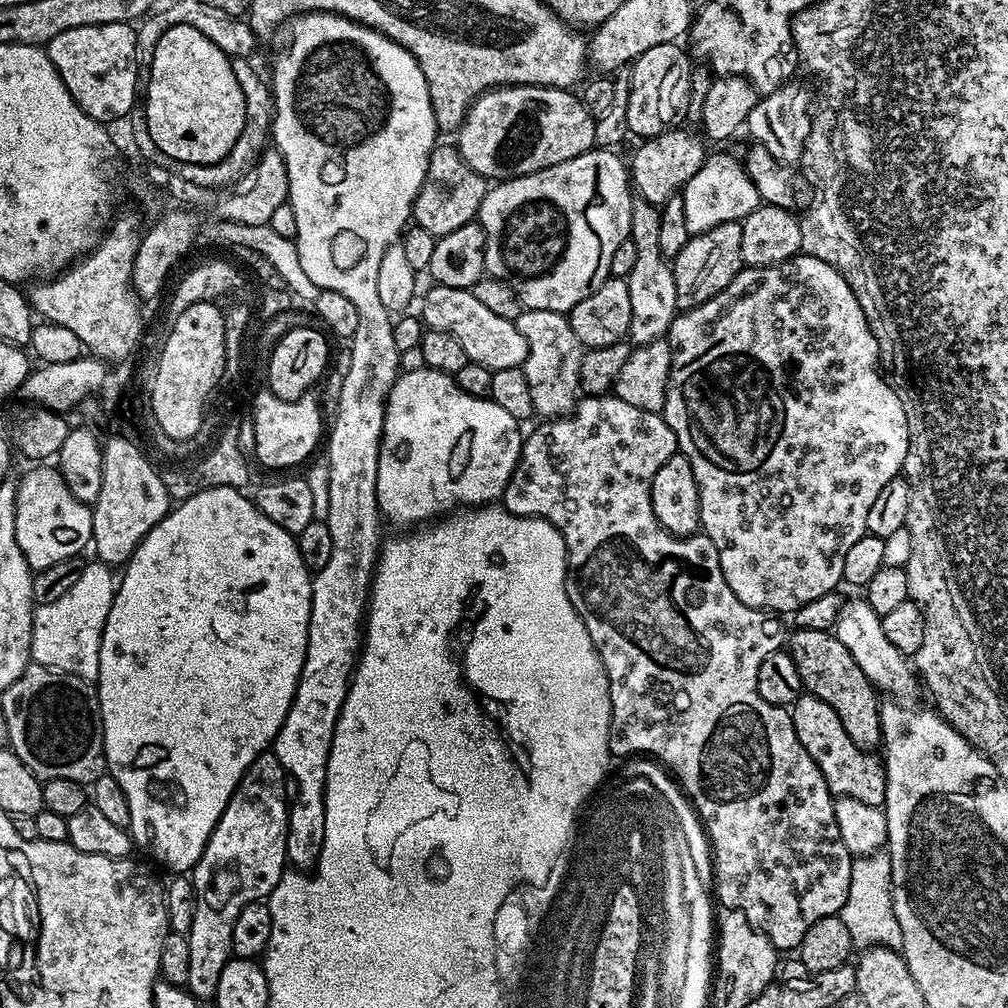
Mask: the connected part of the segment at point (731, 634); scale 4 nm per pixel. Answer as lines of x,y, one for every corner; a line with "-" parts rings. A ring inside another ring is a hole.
587,394
581,395
576,400
574,407
567,414
557,416
555,418
545,419
540,422
540,425
533,430
532,433
527,433
524,436
524,445
520,448
520,457
514,466
514,474
510,478
510,482
506,486
502,497
502,507
510,514
515,516
540,516
544,520
549,520
555,528
559,528
564,533
564,541
566,542
566,550
568,551
568,577
564,580
566,582
566,590
570,602
574,606
574,610
582,618
582,622
586,626
586,630
590,634
590,638
596,647
596,653
600,655
600,661
604,667
604,672
608,675
608,694
610,696
610,704
613,706
613,716
615,723
612,727
612,748
616,748
616,752
628,752
632,749
652,749
663,755
670,761
670,765
676,765
676,771
680,772
681,779
679,783
684,785
687,797
691,801
692,807
699,816
699,823
703,825
707,833
708,842
711,849
711,858
714,861
714,891
715,899
721,900
725,905
723,906
728,910
735,910
746,914
746,918
750,922
750,926
754,926
757,930
764,935
765,938
778,950
784,948
792,948
792,950
799,949
802,938
806,934
806,930
810,930
810,926
814,926
814,922
818,922
818,918
826,918
827,916
834,916
839,913
843,904
847,902
847,892
850,890
851,884
851,866
853,856
846,850
846,846
842,842
842,838
838,834
838,822
834,818
834,797
828,788
826,778
822,774
822,770
814,762
814,758
810,758
810,754
802,746
802,742
798,742
798,734
794,730
794,722
792,721
792,713
787,707
779,704
771,704
766,702
766,698
762,698
758,694
758,666
762,666
762,662
770,654
781,651
782,645
786,640
786,631
780,625
781,617
779,615
765,612
759,608
751,608
746,606
734,594
734,590
730,590
730,586
726,582
726,578
722,574
722,566
718,562
718,550
714,550
714,542
710,542
710,538
703,534
695,534
690,536
675,536
672,535
660,524
658,518
655,517
654,506
651,505
651,482
655,474
657,474
660,467
674,454
678,452
676,447
676,435
674,430
670,430
670,426
665,422
663,415
658,412
651,412
650,410
638,410
638,406
630,406
630,402
622,402
622,398
618,398
614,394
605,394
602,396
589,396

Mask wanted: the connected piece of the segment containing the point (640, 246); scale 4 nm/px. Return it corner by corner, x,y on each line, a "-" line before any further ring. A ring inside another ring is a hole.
641,198
633,199
630,210
630,238
638,254
634,270
627,276
630,290
630,330
628,336
633,345
649,344
667,337
668,327
678,314
674,274
669,257
658,246
660,237
660,208

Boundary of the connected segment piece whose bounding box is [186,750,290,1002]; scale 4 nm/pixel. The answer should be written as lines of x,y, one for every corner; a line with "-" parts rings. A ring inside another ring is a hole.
265,750
246,770
239,786
234,790
222,818
210,834
206,850
196,867
190,873
192,886
196,890
194,922
186,933
190,946
190,966
188,967
189,992
197,1000
211,1001
216,994
218,978
222,966
232,956
232,931
238,914
246,906
263,901
278,886
286,871
286,834
288,833
289,801
284,792
286,773
282,762
278,762
275,751

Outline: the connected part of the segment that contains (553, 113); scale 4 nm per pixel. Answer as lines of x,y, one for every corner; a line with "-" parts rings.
509,84
482,93
468,107
466,118
455,133
457,136
454,144
460,150
460,157
478,175
489,182
499,182
549,168
570,158
578,158
578,154
583,152
591,152
596,144
595,125
596,121
592,113
575,91
567,88
539,88
533,84

